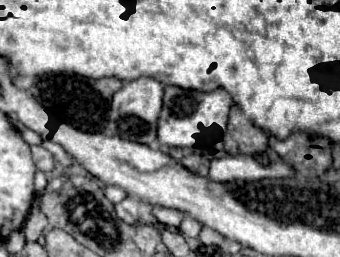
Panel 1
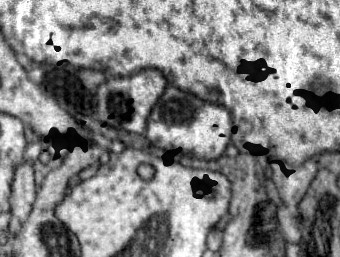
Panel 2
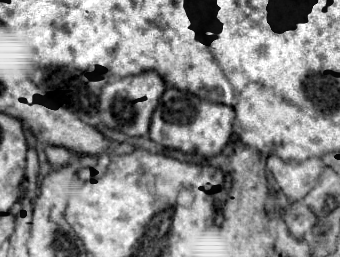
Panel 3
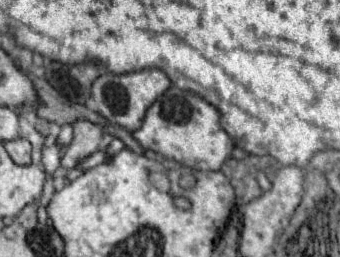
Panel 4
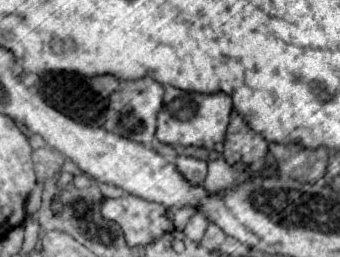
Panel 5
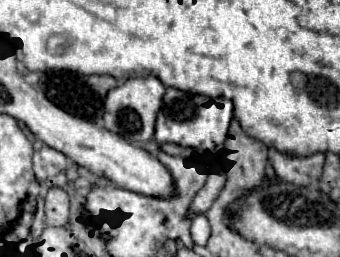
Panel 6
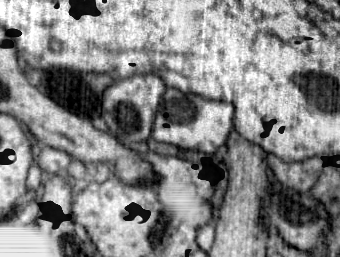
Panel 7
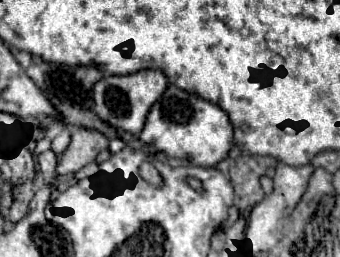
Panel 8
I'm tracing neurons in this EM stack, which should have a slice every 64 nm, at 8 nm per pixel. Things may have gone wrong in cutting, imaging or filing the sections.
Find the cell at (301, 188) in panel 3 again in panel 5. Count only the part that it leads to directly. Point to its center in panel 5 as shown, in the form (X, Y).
(309, 167)

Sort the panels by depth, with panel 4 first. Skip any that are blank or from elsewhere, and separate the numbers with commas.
4, 8, 2, 3, 7, 6, 5, 1

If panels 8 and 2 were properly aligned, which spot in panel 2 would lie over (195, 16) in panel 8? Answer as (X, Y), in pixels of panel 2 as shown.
(195, 16)

